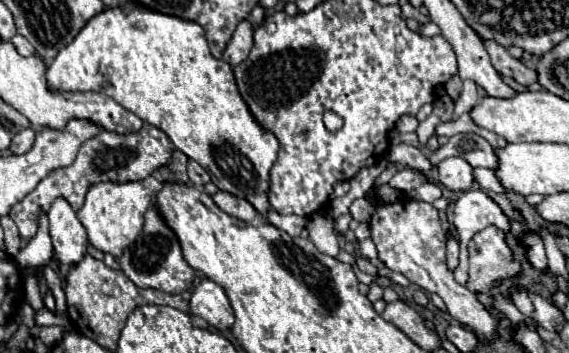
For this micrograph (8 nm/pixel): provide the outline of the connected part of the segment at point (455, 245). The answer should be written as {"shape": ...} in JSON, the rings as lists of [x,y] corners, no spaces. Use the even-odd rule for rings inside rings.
{"shape":[[[449,236],[449,240],[447,240],[447,266],[451,270],[455,270],[457,264],[459,264],[459,242],[453,236]]]}

